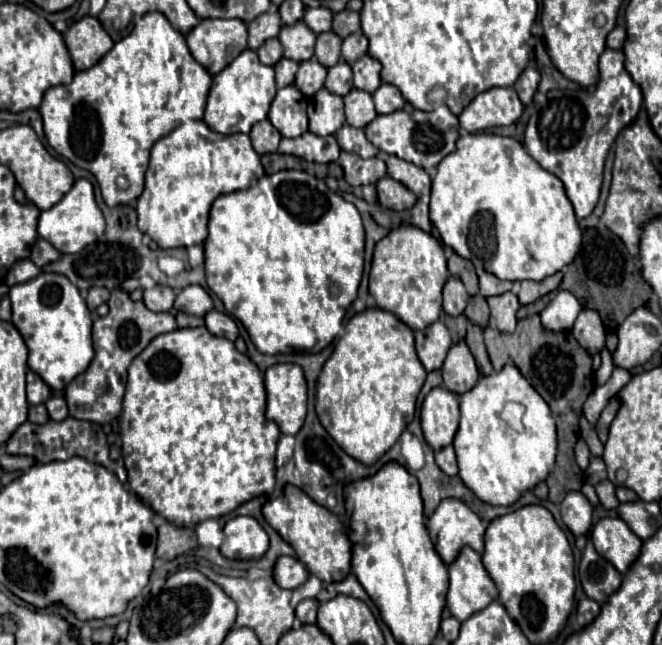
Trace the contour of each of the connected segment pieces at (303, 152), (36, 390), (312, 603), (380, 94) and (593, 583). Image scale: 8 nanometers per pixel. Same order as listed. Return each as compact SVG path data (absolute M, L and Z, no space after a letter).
M305 132L297 138L283 138L279 144L278 153L295 154L299 158L305 158L309 162L335 162L339 158L339 144L335 136L317 136L311 132Z
M27 372L27 400L29 404L43 404L47 402L47 398L51 396L51 388L35 374L35 372Z
M305 598L295 608L295 616L301 620L301 624L315 624L317 622L317 608L319 608L319 602L315 598Z
M381 84L379 90L373 92L373 100L379 114L391 114L391 110L401 110L405 106L399 88L393 84Z
M587 544L579 562L579 580L585 594L591 600L603 604L607 596L619 588L621 574L615 570L615 566L611 566L611 562L595 552L593 544Z

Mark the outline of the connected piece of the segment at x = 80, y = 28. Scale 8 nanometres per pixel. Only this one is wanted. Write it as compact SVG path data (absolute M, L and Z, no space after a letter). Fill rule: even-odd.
M83 16L63 34L63 38L71 52L75 70L91 68L113 46L111 36L95 16Z

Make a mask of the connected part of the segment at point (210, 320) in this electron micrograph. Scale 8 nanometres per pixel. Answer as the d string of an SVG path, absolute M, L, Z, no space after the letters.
M211 310L205 316L205 326L211 330L211 334L223 336L231 342L235 342L237 336L239 336L239 328L237 328L235 320L229 314L223 314L223 312L217 312L217 310Z

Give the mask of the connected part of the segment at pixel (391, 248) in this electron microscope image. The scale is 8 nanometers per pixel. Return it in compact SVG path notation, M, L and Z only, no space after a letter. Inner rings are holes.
M407 224L391 230L375 244L369 292L379 308L393 312L411 330L423 330L423 326L429 326L441 316L441 290L447 276L447 262L439 240L421 228Z

